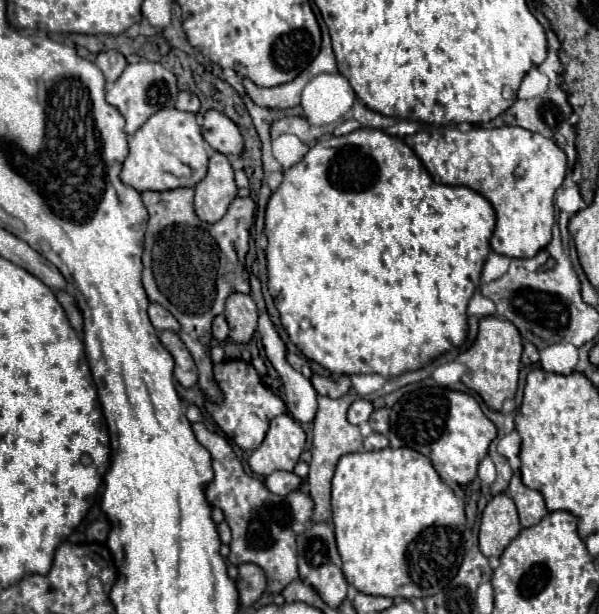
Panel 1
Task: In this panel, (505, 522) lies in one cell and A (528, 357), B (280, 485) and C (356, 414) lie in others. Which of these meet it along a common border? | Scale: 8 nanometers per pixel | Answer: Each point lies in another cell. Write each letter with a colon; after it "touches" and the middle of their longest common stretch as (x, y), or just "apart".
A: apart
B: apart
C: apart

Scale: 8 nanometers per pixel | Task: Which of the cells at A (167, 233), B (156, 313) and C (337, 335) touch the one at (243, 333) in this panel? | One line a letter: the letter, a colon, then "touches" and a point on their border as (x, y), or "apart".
A: touches (232, 294)
B: apart
C: apart

